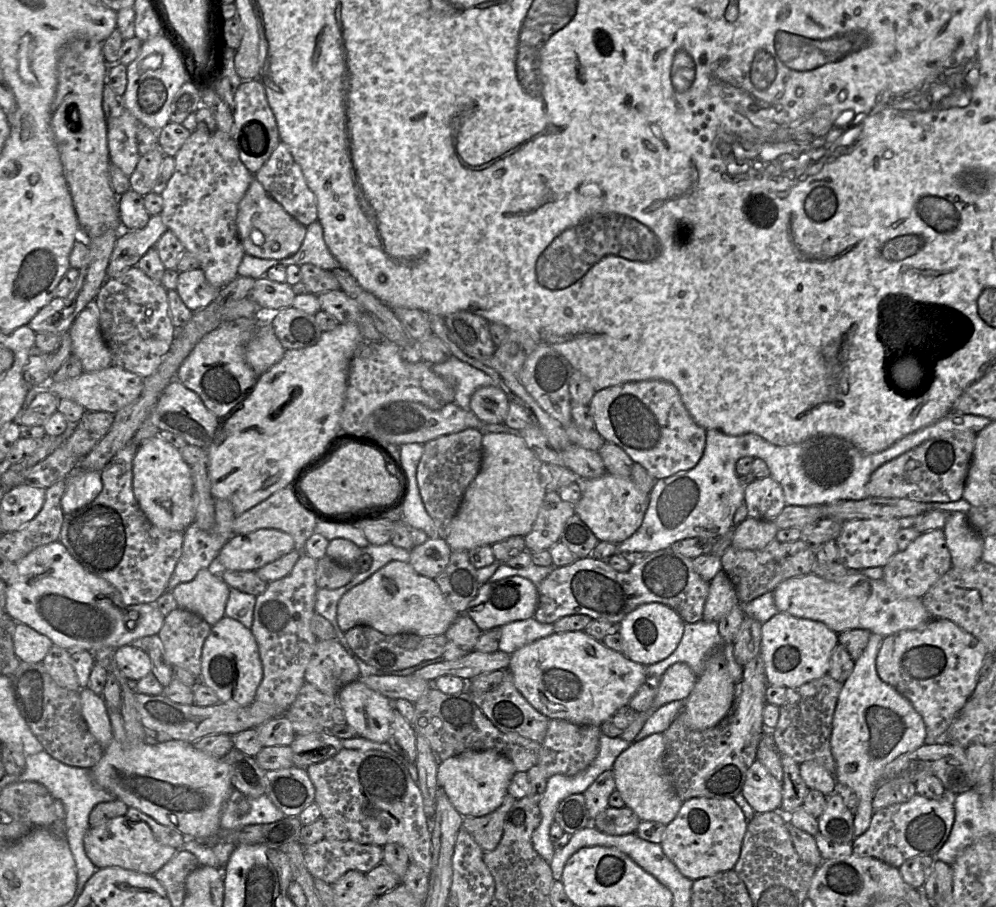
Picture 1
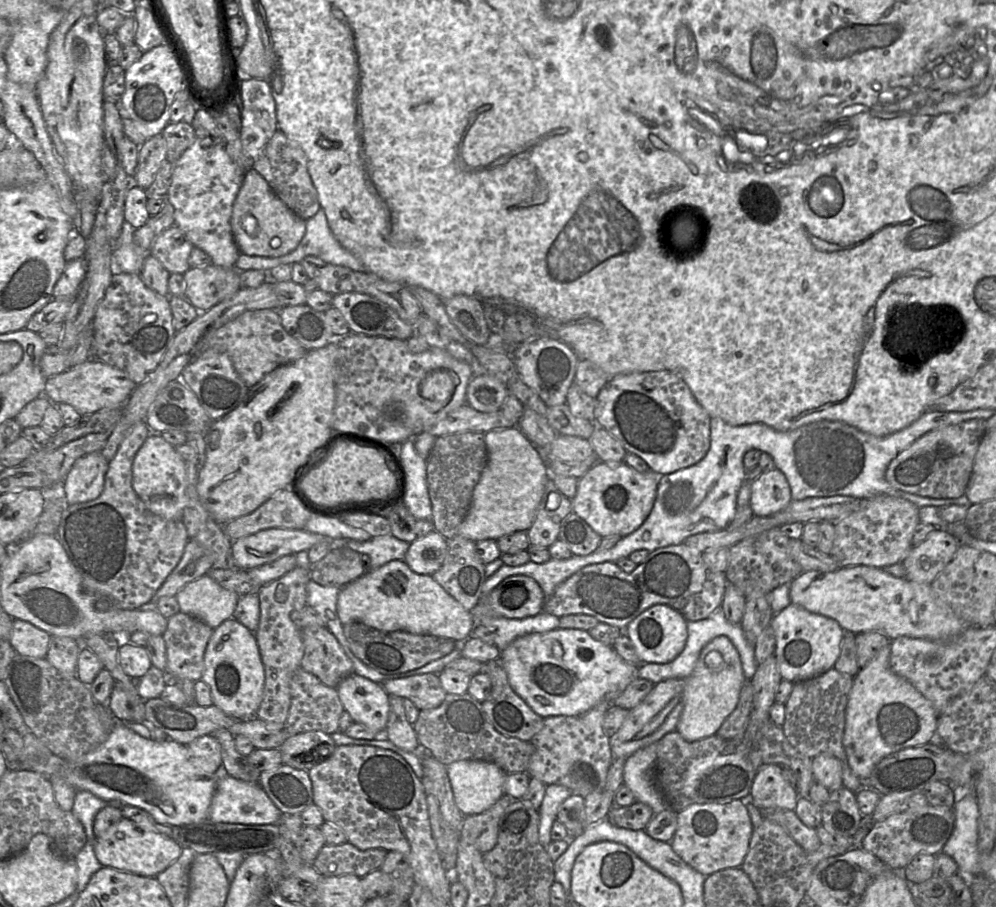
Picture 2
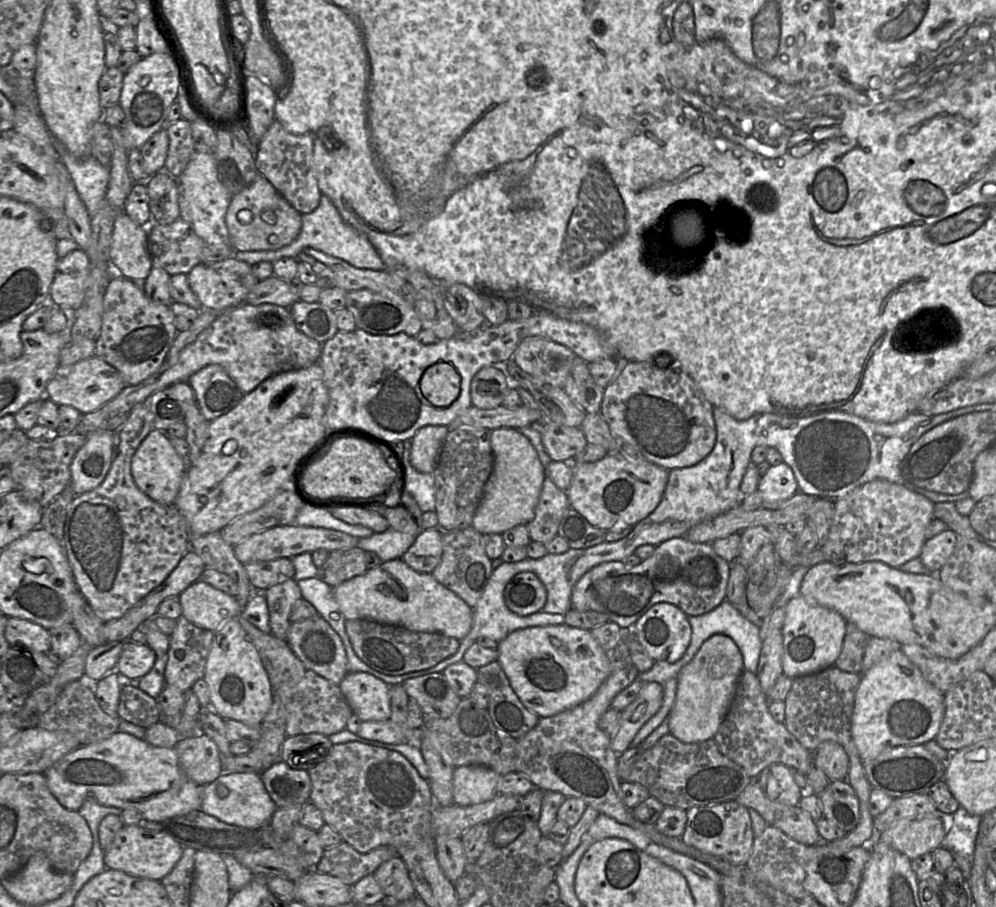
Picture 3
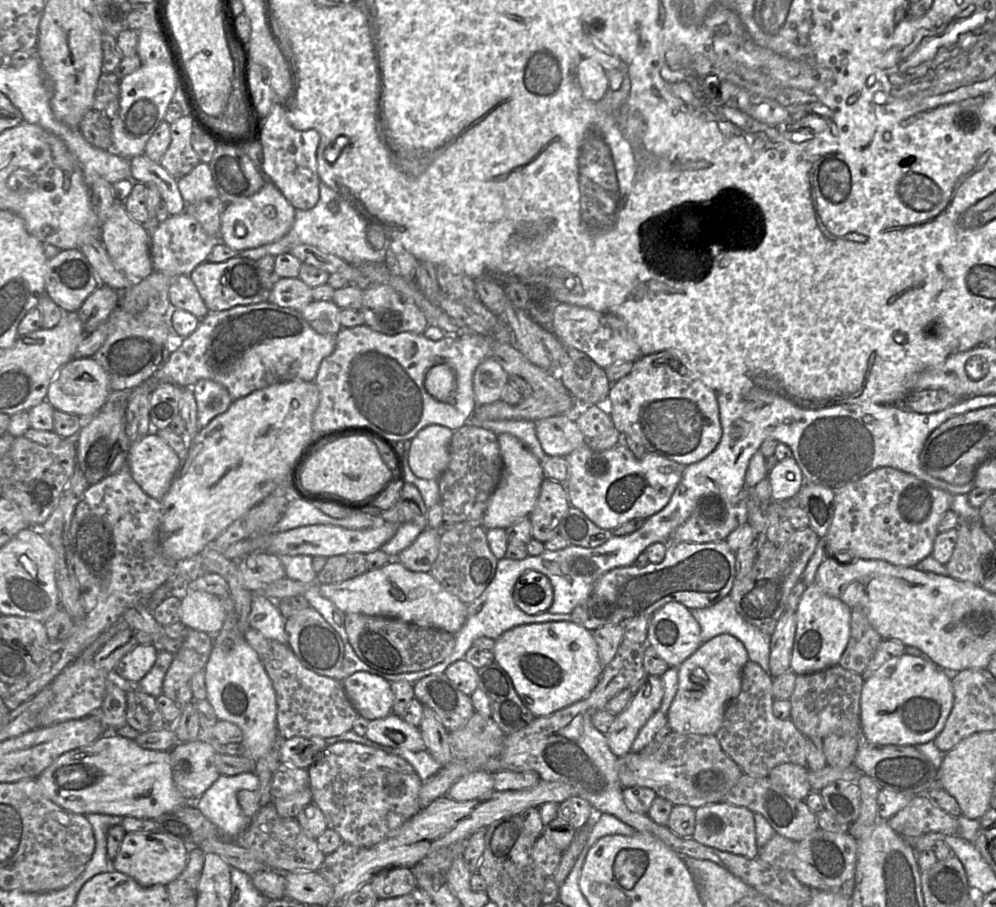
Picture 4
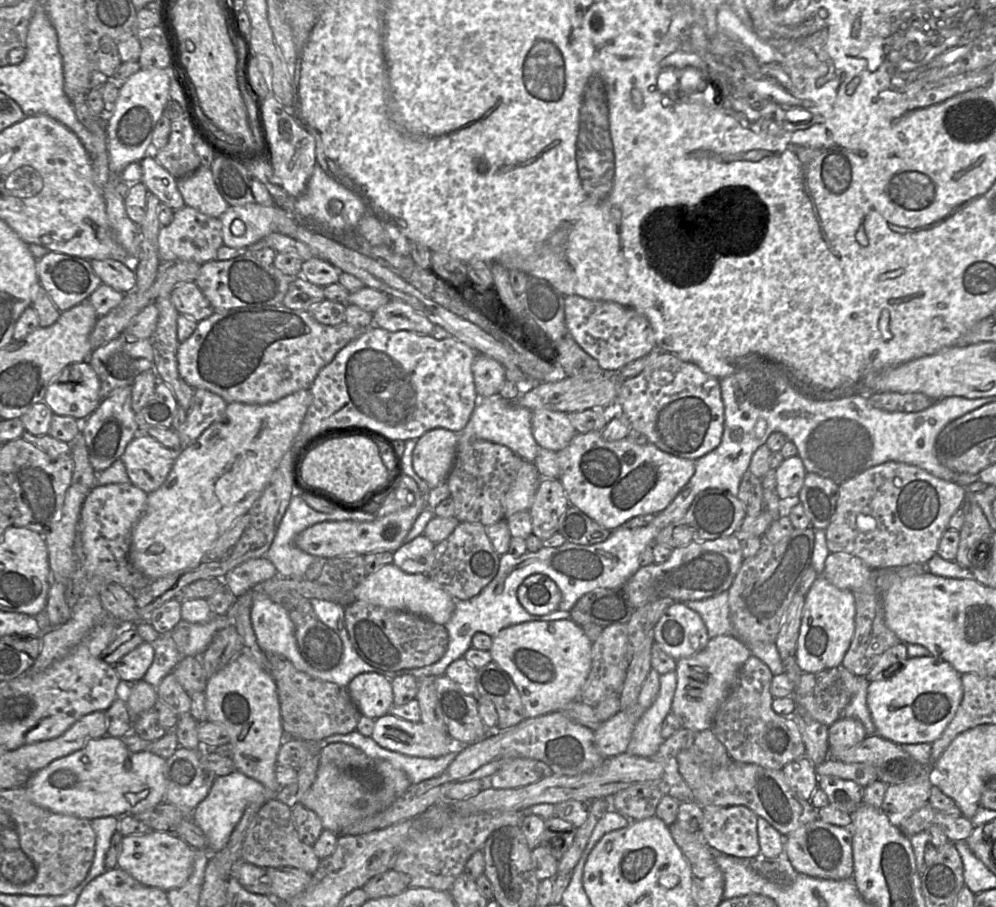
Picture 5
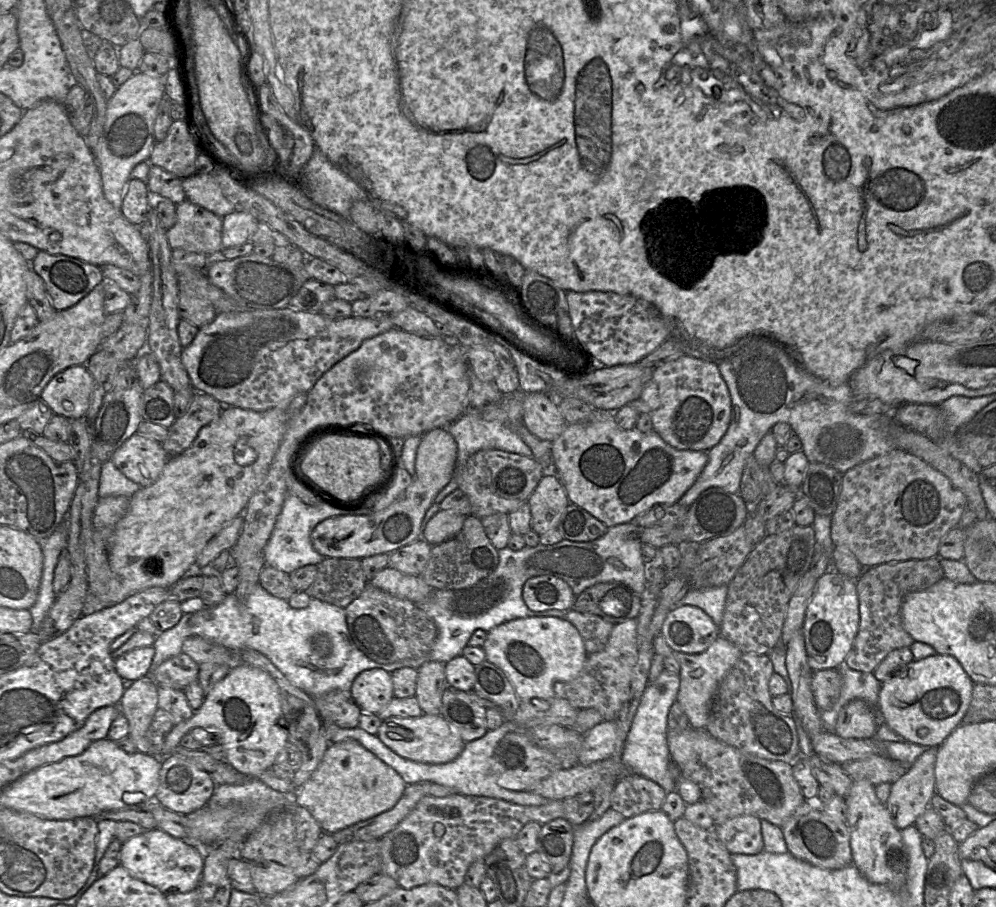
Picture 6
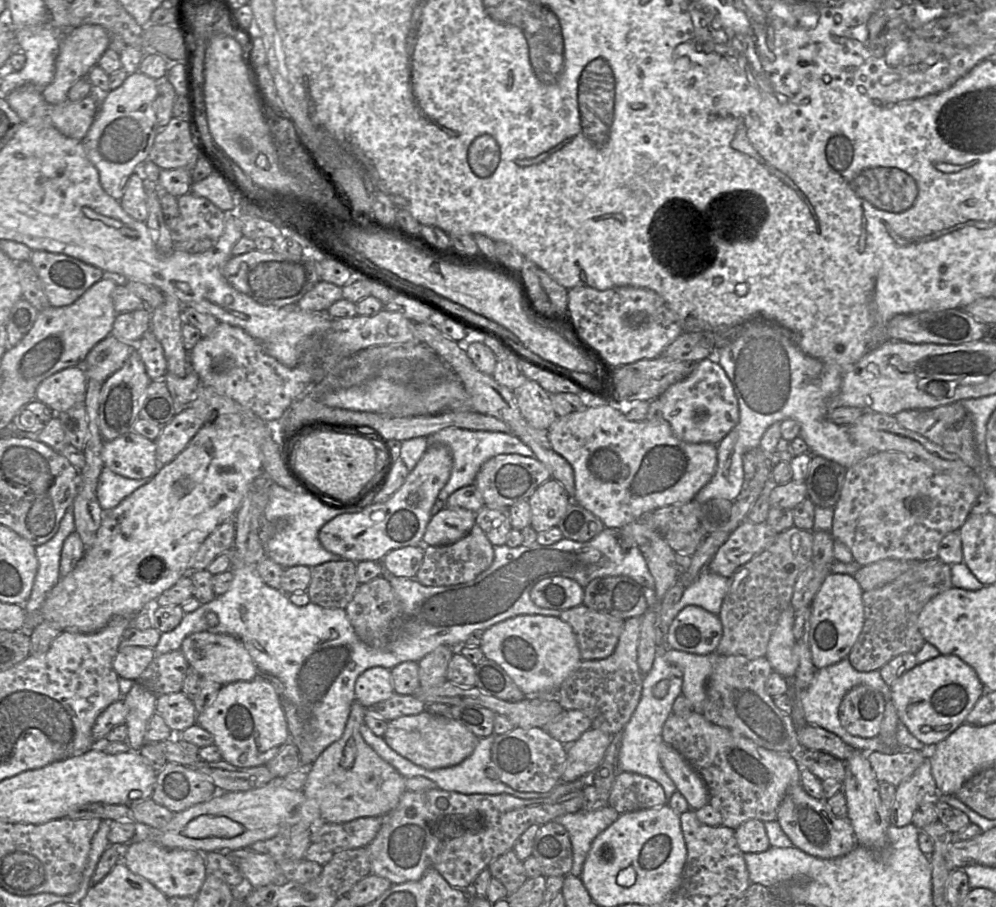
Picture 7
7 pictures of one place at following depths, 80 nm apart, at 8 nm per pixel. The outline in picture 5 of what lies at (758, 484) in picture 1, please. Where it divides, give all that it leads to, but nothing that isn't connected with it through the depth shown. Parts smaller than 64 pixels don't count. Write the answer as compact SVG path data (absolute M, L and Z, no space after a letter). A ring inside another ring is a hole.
M798 455L784 459L776 469L775 490L783 504L797 500L806 473L803 461Z

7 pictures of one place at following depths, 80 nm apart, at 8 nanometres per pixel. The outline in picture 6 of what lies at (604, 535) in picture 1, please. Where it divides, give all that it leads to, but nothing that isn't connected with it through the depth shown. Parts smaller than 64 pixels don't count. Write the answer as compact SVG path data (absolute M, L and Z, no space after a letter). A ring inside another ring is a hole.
M600 410L600 419L586 424L568 424L564 431L551 443L551 454L555 464L555 475L561 481L570 503L585 509L595 518L604 523L608 528L630 523L635 517L647 512L656 505L676 504L686 491L695 483L708 461L706 451L679 450L667 444L654 430L640 432L636 428L631 430L620 429L615 421L615 413L608 410Z

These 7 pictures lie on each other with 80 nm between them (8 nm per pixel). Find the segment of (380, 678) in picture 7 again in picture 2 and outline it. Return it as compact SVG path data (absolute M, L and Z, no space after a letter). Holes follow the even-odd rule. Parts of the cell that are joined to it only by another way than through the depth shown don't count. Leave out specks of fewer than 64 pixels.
M354 673L339 684L337 691L344 710L350 714L355 723L364 724L374 732L386 730L390 713L390 696L382 684Z

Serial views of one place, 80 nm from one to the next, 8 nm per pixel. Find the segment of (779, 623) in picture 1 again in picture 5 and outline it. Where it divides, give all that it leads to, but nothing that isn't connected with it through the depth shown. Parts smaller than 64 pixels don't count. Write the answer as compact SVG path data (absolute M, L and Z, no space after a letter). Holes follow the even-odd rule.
M818 576L805 595L795 658L804 673L836 667L850 646L855 629L855 600L851 590L839 589Z

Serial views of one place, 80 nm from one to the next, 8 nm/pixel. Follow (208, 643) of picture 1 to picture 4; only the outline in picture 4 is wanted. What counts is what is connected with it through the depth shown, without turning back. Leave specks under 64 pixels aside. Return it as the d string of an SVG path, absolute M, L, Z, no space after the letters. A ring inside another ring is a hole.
M228 612L205 666L207 700L219 720L236 724L243 733L243 756L256 761L271 747L278 735L277 702L270 677L255 650L248 644L241 630L236 629L237 614Z

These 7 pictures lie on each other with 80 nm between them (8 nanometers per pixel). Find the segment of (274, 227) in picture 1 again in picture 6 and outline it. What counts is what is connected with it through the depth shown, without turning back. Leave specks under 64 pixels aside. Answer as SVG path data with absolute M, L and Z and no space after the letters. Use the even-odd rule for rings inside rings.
M234 210L225 215L222 224L222 248L231 248L250 241L259 221L247 212Z

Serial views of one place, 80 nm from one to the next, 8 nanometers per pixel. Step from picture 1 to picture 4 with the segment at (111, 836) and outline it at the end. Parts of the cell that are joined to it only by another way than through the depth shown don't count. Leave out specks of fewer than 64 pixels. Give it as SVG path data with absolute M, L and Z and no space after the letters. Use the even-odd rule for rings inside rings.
M160 831L126 832L116 858L111 861L111 869L132 877L144 887L167 886L183 872L187 858L188 848L177 837L169 836Z

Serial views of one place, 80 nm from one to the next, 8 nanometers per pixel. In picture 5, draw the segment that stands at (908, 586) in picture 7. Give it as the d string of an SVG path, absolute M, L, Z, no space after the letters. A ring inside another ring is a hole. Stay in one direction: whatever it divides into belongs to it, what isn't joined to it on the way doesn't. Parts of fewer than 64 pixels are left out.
M926 563L872 568L865 583L852 591L855 600L855 629L850 646L841 663L845 668L857 676L866 676L884 651L901 642L885 623L884 593L898 580L926 572L928 572Z

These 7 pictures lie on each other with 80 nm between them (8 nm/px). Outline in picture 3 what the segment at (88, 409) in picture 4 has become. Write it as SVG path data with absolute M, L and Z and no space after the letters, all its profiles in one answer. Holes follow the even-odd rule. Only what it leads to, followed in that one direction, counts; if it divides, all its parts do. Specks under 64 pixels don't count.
M92 356L71 366L58 367L47 383L45 397L57 404L77 409L81 414L94 412L114 399L124 388L120 373L102 359Z

